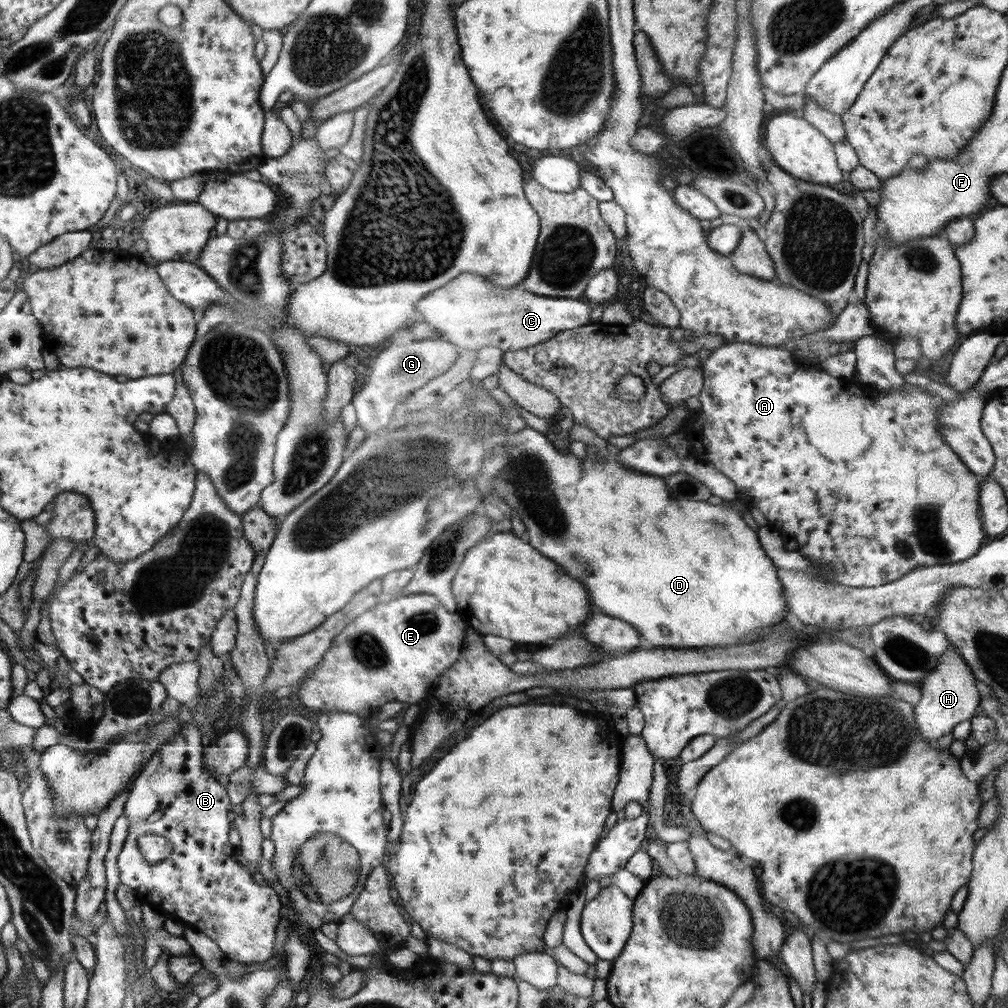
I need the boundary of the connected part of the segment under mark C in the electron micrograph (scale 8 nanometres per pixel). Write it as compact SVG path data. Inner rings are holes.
M474 273L459 274L442 288L425 294L415 307L422 320L437 328L445 341L468 350L486 346L495 346L504 353L520 350L546 342L556 332L594 322L590 319L592 305L583 298L540 296L524 290L521 285L505 289Z

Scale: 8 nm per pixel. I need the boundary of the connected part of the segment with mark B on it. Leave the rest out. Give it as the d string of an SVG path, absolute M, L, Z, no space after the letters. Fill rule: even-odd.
M188 720L171 739L156 749L133 780L123 808L130 825L117 861L121 884L136 890L142 904L157 905L165 914L204 932L218 944L225 958L246 966L249 963L259 965L272 955L283 905L272 887L255 883L252 872L236 859L235 850L229 842L232 820L228 813L232 806L227 787L207 771L203 761L204 751L200 729ZM150 816L156 816L154 821L147 820ZM148 833L160 834L172 841L173 849L168 858L157 863L149 863L144 858L136 841Z

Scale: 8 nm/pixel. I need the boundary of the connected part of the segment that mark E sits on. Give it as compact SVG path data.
M432 594L383 598L333 638L325 656L298 685L299 706L307 712L349 712L367 720L373 719L388 702L419 705L436 679L458 660L465 640L464 627L467 624L458 613L448 612Z

